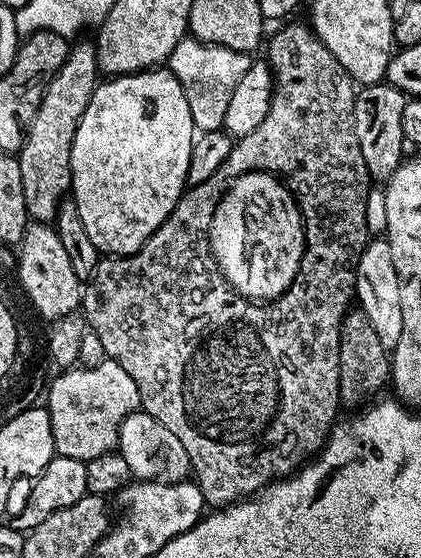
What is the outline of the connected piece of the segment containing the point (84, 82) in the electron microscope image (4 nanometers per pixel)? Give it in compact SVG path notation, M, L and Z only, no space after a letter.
M82 41L71 48L68 59L64 59L64 67L56 71L54 78L46 84L40 107L36 111L36 119L26 132L26 142L16 154L20 167L20 183L24 183L24 203L29 220L34 223L50 223L58 216L58 207L67 200L71 192L70 160L72 159L72 139L76 135L76 127L84 115L84 107L88 107L88 99L92 99L94 88L100 83L98 56L91 42Z

